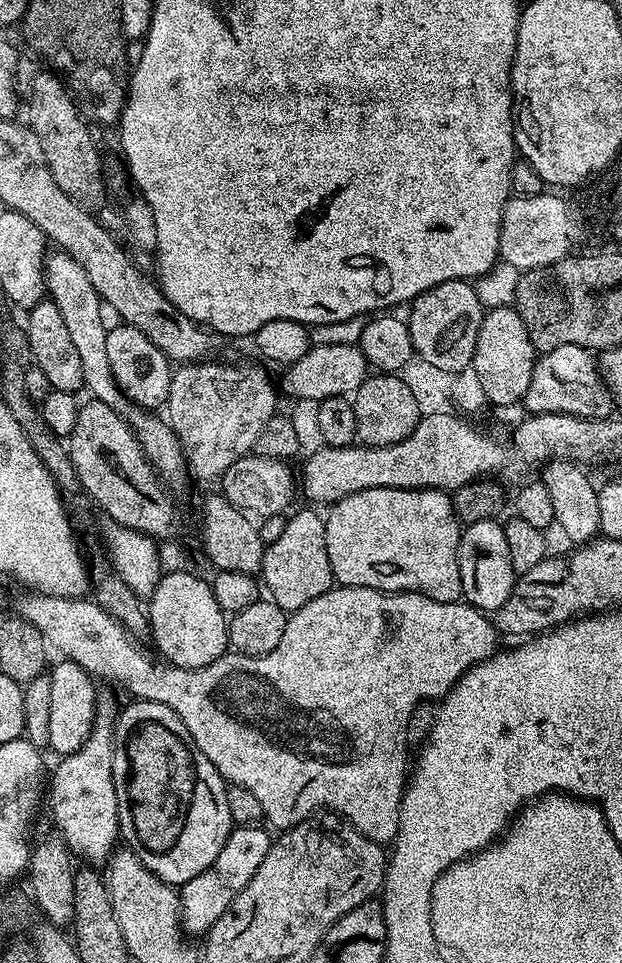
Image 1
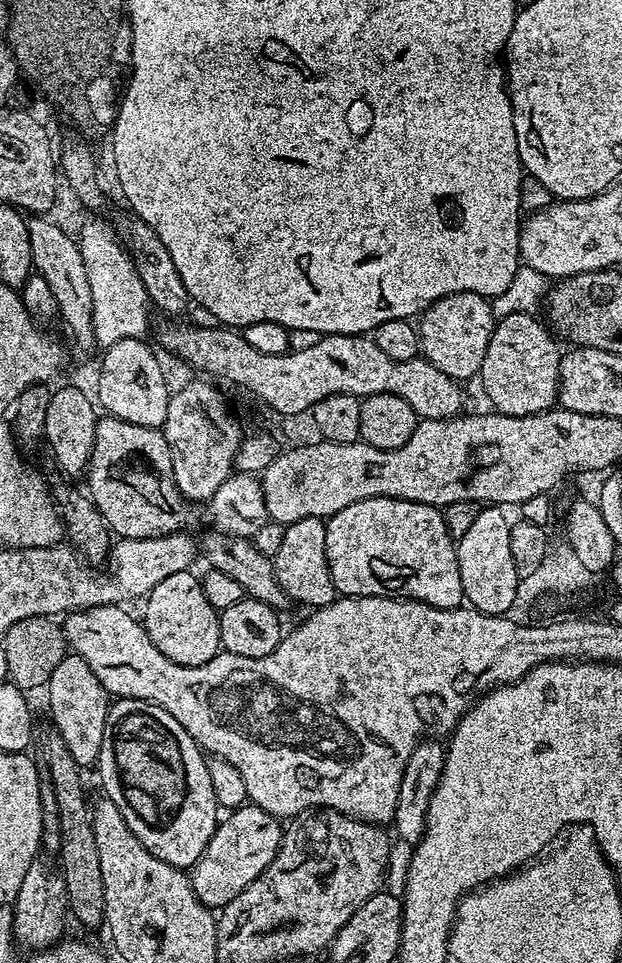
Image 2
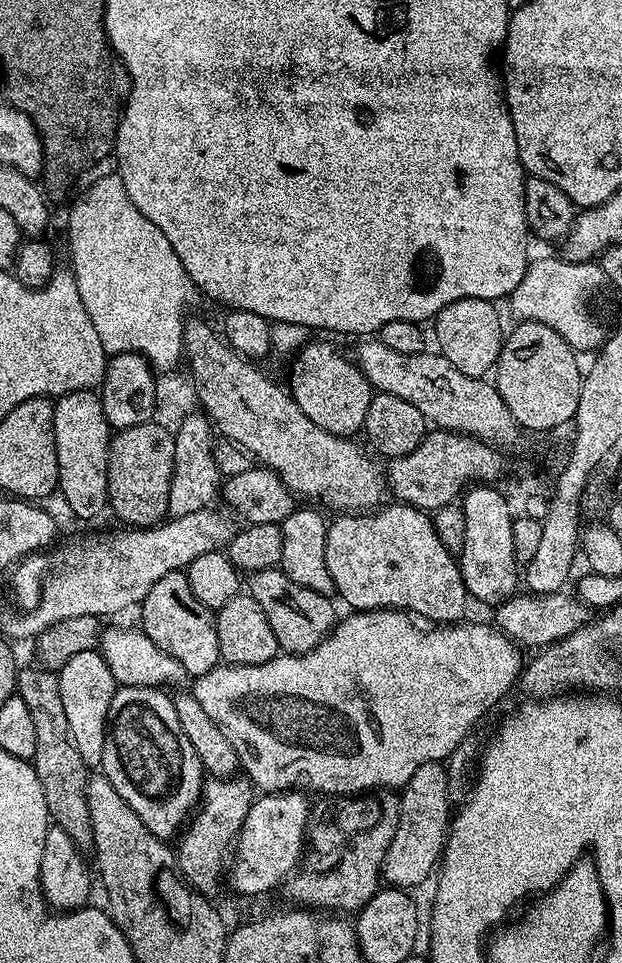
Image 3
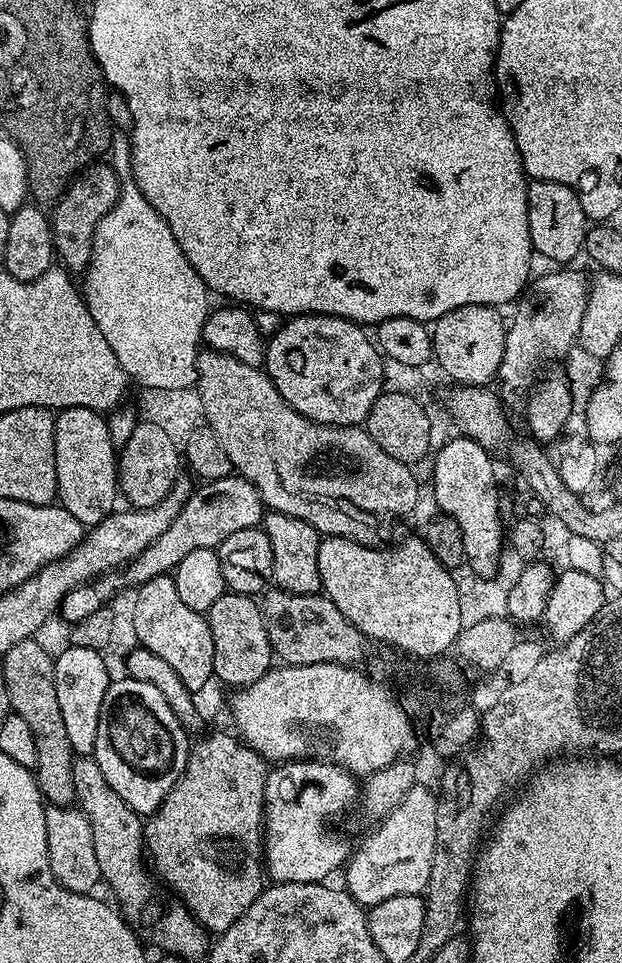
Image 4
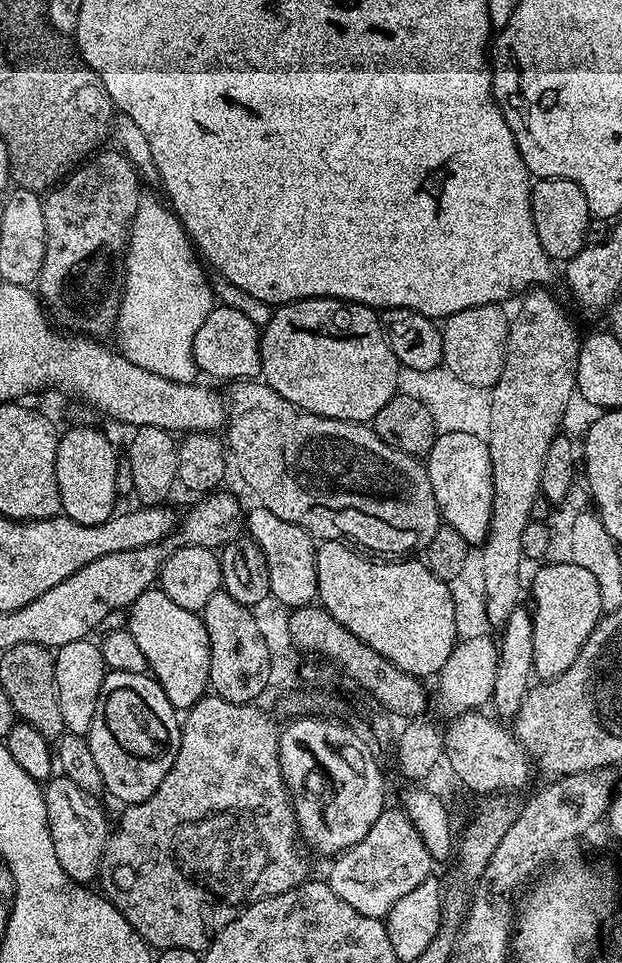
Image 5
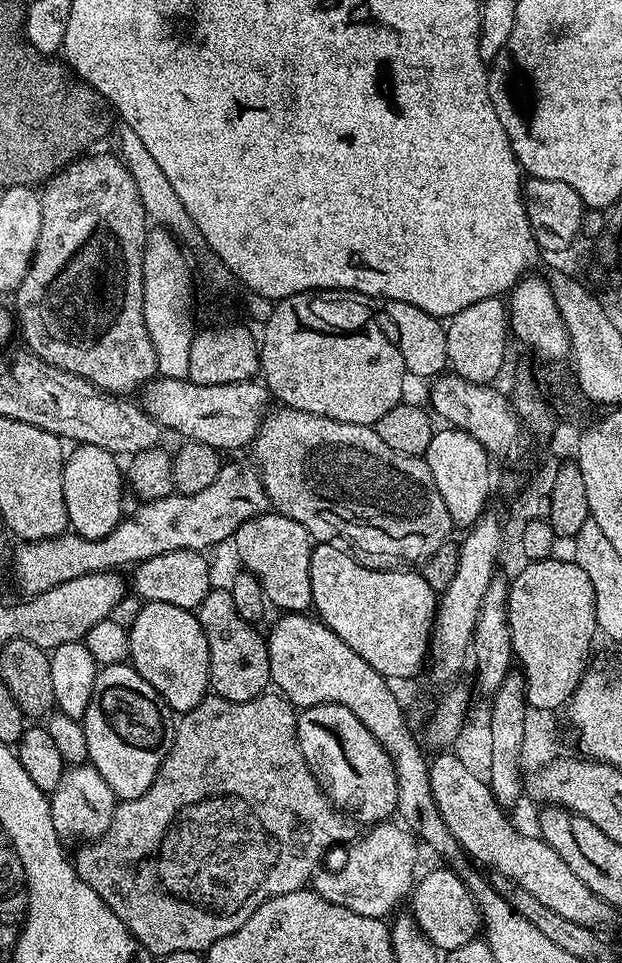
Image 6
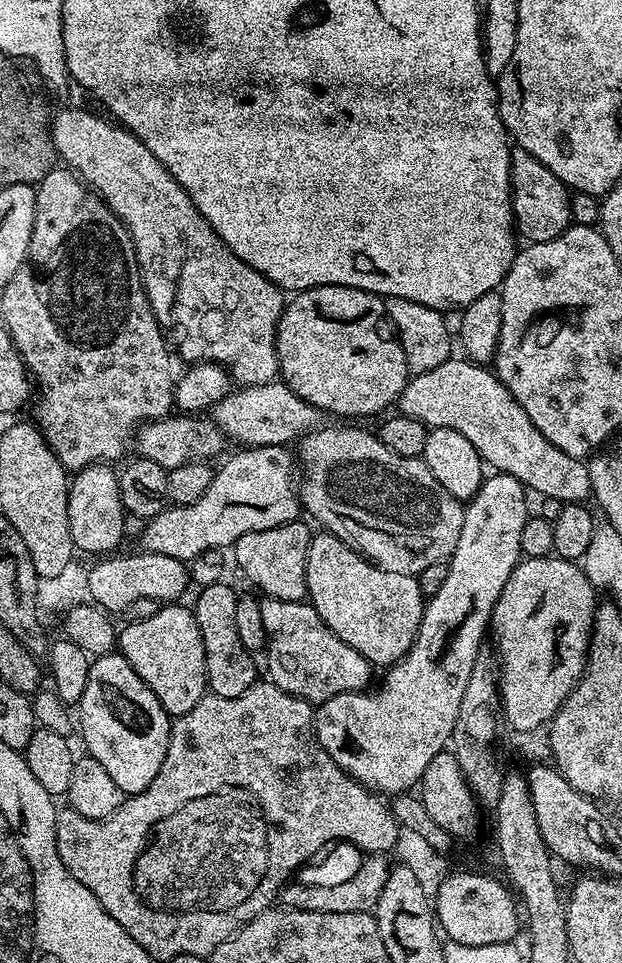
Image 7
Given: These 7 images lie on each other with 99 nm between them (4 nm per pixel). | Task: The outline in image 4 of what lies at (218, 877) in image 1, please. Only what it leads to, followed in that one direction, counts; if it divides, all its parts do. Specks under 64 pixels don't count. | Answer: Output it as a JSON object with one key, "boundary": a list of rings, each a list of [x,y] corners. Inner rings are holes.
{"boundary":[[[315,758],[280,762],[269,771],[264,791],[262,851],[269,881],[319,884],[350,859],[348,840],[328,823],[358,804],[358,780],[347,768]]]}

